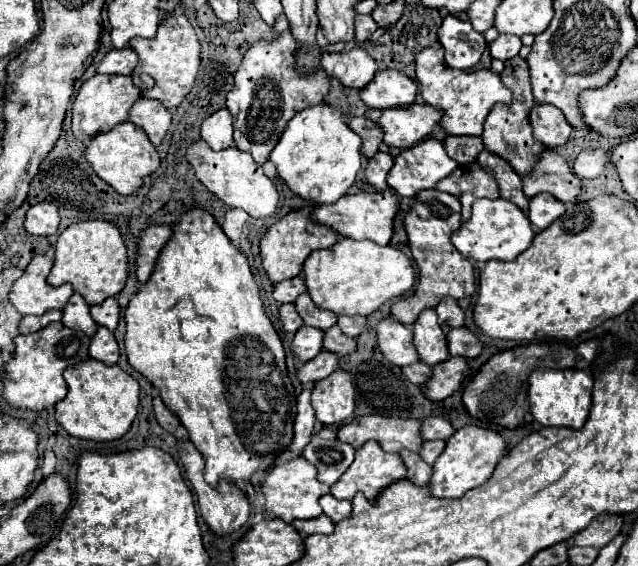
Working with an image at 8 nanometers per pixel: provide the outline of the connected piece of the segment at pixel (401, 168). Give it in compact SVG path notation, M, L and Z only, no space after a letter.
M422 140L420 144L402 150L394 158L394 166L388 174L388 186L398 196L416 196L420 190L434 188L446 178L458 164L446 154L444 146L434 140Z

